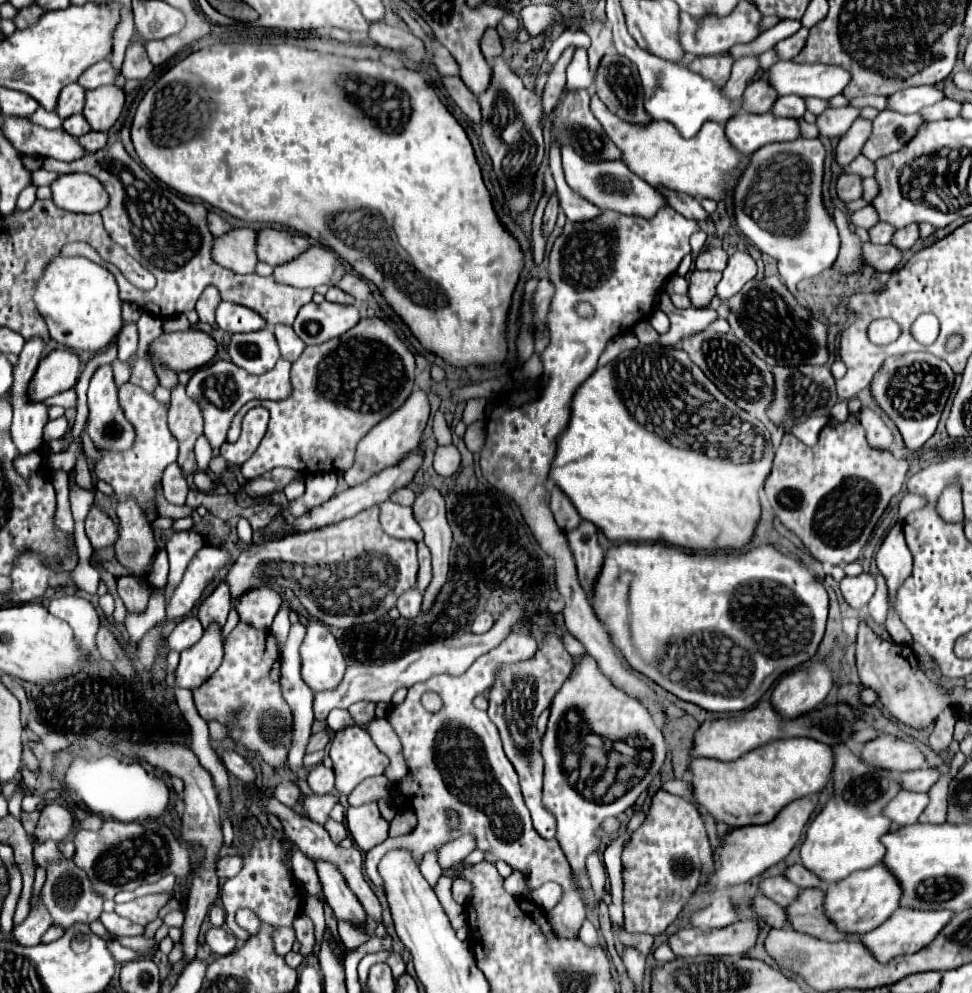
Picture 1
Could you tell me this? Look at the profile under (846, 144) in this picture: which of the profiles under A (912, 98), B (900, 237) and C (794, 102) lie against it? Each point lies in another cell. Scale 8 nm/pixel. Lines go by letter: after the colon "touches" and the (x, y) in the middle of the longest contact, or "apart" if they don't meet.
A: apart
B: apart
C: apart

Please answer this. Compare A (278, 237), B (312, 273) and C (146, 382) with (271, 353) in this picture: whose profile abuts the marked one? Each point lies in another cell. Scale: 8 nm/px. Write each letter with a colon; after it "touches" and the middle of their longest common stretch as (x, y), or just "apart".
A: apart
B: apart
C: apart

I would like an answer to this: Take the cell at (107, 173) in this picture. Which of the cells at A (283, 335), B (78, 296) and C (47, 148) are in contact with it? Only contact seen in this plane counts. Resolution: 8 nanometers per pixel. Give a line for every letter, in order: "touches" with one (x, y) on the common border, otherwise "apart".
A: touches (281, 323)
B: touches (100, 265)
C: touches (64, 160)

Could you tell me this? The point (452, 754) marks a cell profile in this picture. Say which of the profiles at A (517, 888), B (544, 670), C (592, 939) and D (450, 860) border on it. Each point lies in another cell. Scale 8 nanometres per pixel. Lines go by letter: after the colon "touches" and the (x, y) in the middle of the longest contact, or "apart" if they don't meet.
A: touches (526, 877)
B: touches (517, 779)
C: touches (580, 927)
D: touches (474, 837)

